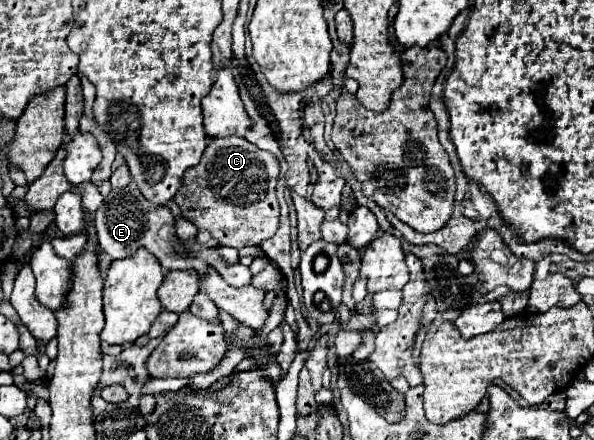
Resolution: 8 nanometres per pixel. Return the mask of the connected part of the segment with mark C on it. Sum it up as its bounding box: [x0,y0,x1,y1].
[173,137,277,249]

